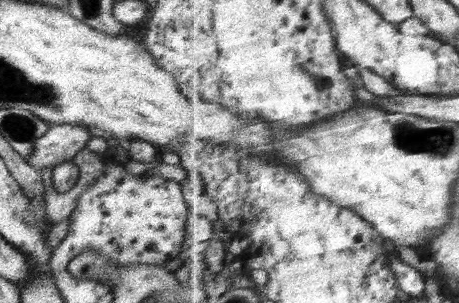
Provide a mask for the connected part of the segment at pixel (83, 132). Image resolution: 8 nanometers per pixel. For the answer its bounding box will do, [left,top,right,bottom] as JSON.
[27,124,92,168]

